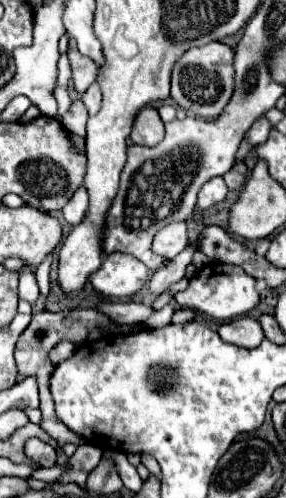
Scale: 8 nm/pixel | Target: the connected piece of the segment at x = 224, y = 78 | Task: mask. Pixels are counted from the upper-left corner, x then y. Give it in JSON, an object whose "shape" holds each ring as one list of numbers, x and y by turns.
{"shape":[[210,42,200,48,190,48,172,68,172,100,188,114,200,118,220,116,224,104,228,104,234,88,232,80,232,60,234,50,222,42]]}

